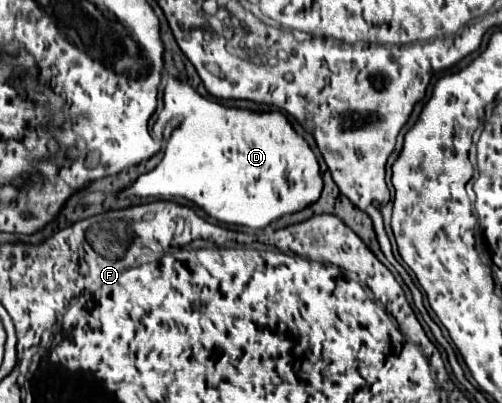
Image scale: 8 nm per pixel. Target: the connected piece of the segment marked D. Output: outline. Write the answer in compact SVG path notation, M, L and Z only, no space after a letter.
M169 77L163 95L163 111L153 127L155 135L165 145L161 163L141 175L121 197L183 197L201 207L207 215L229 225L245 225L249 229L263 229L287 213L301 211L319 199L323 179L317 157L309 143L291 127L283 113L255 113L249 109L225 107L217 101L201 97L191 85Z

